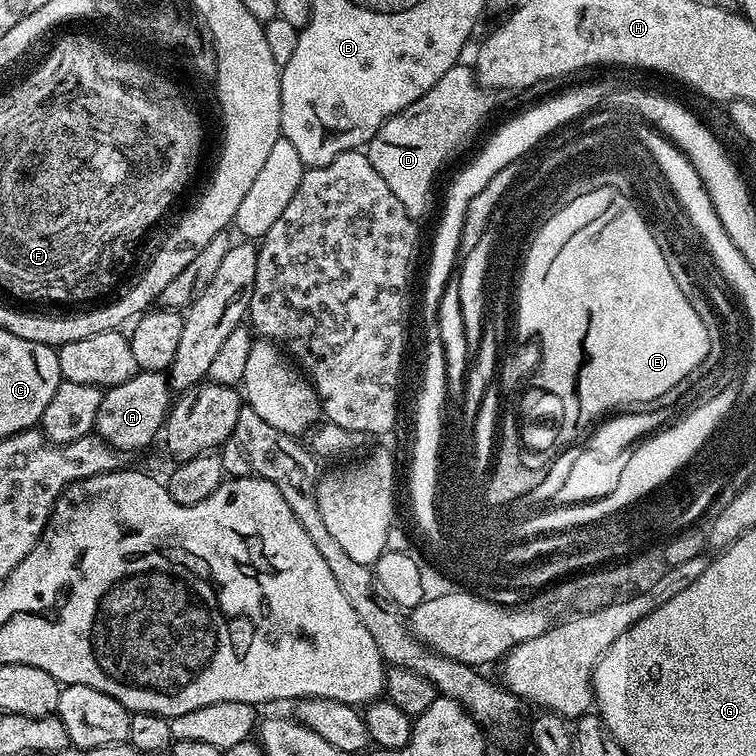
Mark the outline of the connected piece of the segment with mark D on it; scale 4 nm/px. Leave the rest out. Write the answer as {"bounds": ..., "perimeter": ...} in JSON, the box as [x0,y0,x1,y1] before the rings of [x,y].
{"bounds":[366,62,493,218],"perimeter":[[[461,62],[446,70],[418,102],[390,117],[366,145],[374,170],[382,174],[386,186],[413,218],[420,218],[427,210],[428,195],[440,167],[479,130],[492,108],[493,93],[481,85],[475,71],[466,64]]]}

